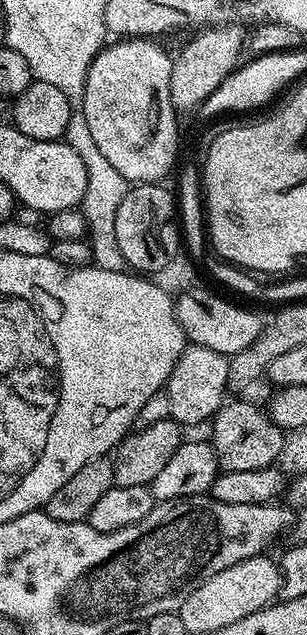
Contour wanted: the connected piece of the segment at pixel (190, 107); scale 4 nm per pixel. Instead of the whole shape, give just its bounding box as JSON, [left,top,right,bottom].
[169,24,245,113]

